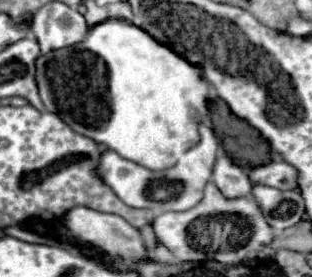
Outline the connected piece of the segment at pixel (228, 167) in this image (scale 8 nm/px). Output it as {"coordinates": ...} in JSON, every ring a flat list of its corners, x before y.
{"coordinates":[[227,155,217,157,211,181,221,189,221,193,225,197,231,197,231,199,233,197,245,197,253,189,247,173,241,167,237,167]]}

